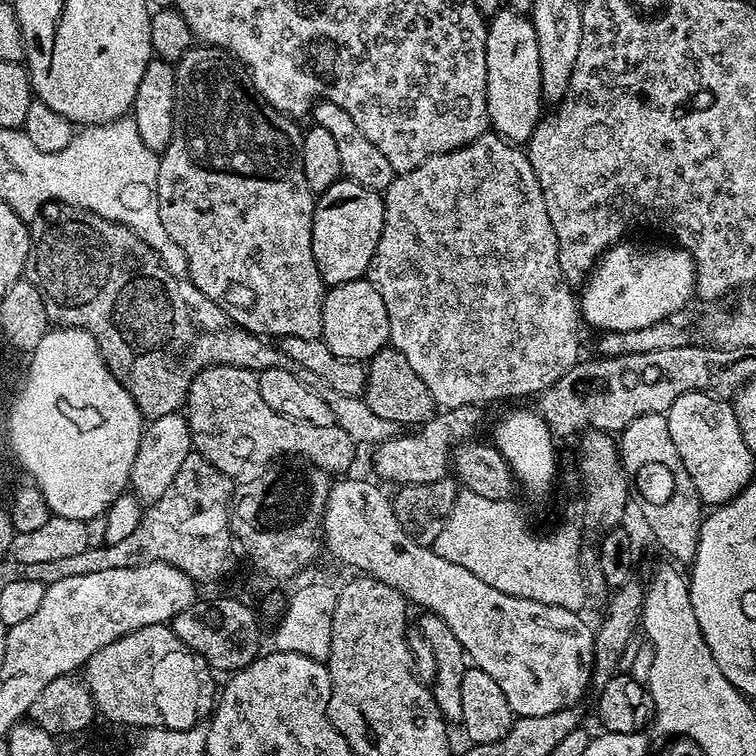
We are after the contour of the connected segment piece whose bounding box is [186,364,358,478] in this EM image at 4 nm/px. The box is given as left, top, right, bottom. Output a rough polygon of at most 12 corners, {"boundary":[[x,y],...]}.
{"boundary":[[219,364],[190,382],[193,449],[233,478],[281,458],[329,474],[358,445],[335,423],[270,410],[259,375]]}

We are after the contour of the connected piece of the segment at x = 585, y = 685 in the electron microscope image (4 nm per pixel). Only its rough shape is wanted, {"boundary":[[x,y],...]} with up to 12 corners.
{"boundary":[[340,478],[322,544],[454,630],[516,716],[581,703],[594,628],[414,542]]}

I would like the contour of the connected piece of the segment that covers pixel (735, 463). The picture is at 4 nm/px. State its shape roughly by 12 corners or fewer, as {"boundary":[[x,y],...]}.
{"boundary":[[682,394],[666,413],[708,506],[754,479],[735,407]]}

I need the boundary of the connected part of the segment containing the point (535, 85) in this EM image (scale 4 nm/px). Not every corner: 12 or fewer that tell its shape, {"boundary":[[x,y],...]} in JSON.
{"boundary":[[523,11],[487,21],[486,98],[496,135],[542,119],[538,38]]}

